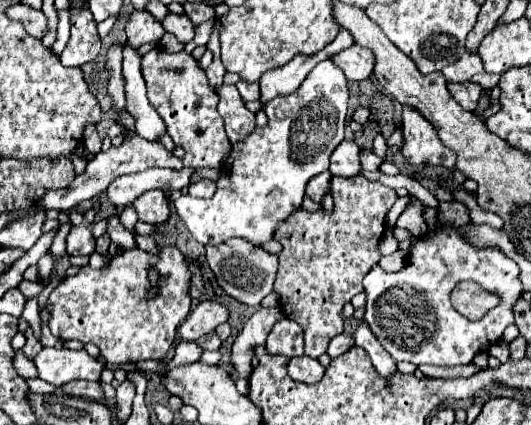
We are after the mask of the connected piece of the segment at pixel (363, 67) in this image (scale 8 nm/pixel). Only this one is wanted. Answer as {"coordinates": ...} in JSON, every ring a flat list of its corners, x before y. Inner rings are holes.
{"coordinates":[[358,45,342,49,340,53,332,55,330,61,334,61,346,73,348,81,364,81,372,75,374,69,374,55]]}

